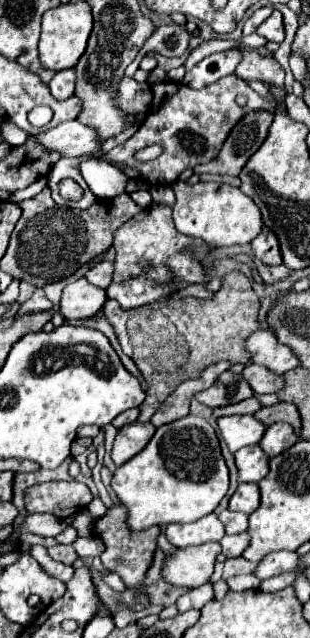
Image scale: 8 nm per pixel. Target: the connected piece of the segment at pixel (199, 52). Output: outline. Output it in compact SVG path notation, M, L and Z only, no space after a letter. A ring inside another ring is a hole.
M212 39L207 42L203 42L198 47L193 49L188 55L184 68L186 72L191 70L195 64L198 64L203 58L220 51L225 51L238 46L238 42L231 43L232 41Z

